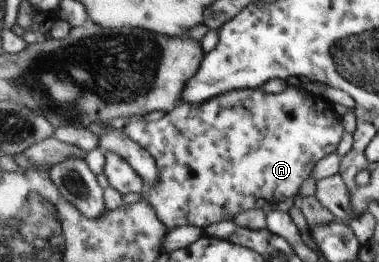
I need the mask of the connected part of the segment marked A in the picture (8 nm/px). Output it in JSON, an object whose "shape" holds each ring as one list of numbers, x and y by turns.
{"shape":[[288,86,284,90,281,90,279,94,265,94,260,89,238,89,225,92,221,96,215,96,207,102,201,102,201,104,191,104,191,102,182,102,175,111,165,113,160,120,149,121,147,120,133,120,127,122,123,128,125,134,135,140,135,142,141,144,149,153,155,158,157,167,159,168,159,174,161,174,161,180,159,184,155,186,144,186,142,177,133,169,133,166,120,156,118,153,110,152,109,150,103,151,105,157,104,175,107,177,110,187,119,190,124,196,130,193,141,193,144,195,144,200,154,206,157,210,159,219,170,230,177,229,178,227,185,226,199,226,199,228,207,229,211,224,219,223,225,220,234,220,239,214,243,213,243,210,261,209,265,204,275,204,275,202,281,202,285,198,291,198,295,196,295,192,299,190,299,186,303,184,303,180,311,174,315,162,319,162,319,158,325,158,329,156,339,138,341,138,341,132,344,132,341,128,341,124,335,120,336,114,333,114,333,110,329,108,329,102,325,98,315,98,315,95,307,92,304,89,296,89,295,87]]}

